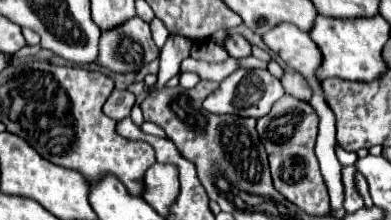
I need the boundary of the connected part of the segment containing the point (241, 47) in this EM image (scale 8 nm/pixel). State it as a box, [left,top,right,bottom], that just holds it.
[226,33,252,59]

